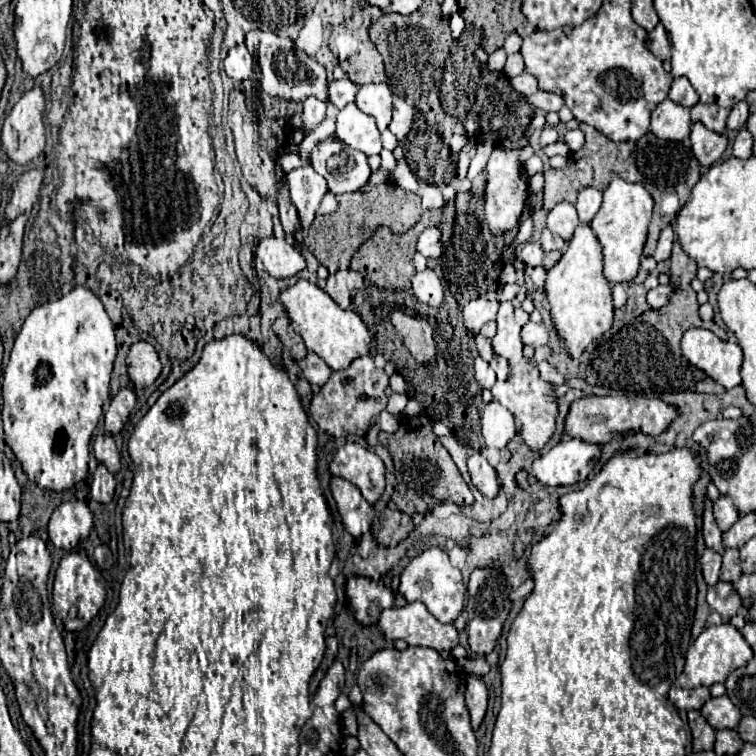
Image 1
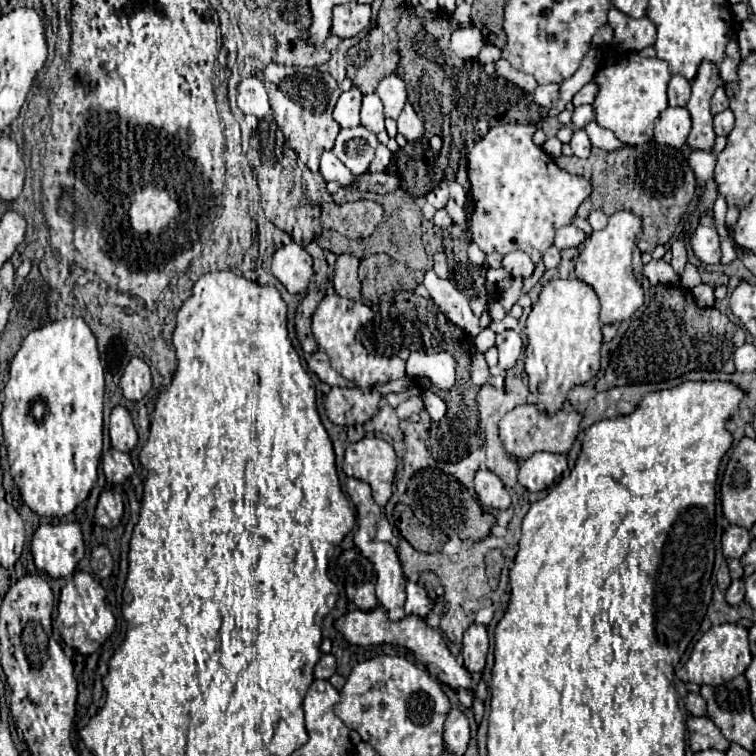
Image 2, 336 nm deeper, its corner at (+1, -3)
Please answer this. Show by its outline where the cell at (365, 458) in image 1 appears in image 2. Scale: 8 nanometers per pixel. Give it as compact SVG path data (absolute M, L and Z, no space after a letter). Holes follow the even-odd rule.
M363 438L345 450L343 472L363 480L373 490L373 500L383 508L393 492L395 452L383 438Z

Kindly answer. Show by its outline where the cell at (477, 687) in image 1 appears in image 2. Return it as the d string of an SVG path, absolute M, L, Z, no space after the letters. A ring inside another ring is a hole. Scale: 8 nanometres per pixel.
M453 708L447 716L445 722L445 746L447 750L451 750L453 754L465 754L469 738L471 738L471 730L469 730L469 718L465 712Z

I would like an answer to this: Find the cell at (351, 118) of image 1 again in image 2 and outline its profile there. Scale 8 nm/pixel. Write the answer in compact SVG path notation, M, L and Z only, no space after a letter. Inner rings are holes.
M367 94L363 96L363 106L361 106L361 124L369 130L369 132L383 132L385 126L383 126L383 104L379 100L377 94Z

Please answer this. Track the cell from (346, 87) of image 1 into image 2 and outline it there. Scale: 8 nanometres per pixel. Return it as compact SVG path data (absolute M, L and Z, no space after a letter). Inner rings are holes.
M351 88L349 92L343 92L337 100L337 106L333 110L333 118L341 128L355 128L359 126L359 108L361 108L363 94L357 88Z

